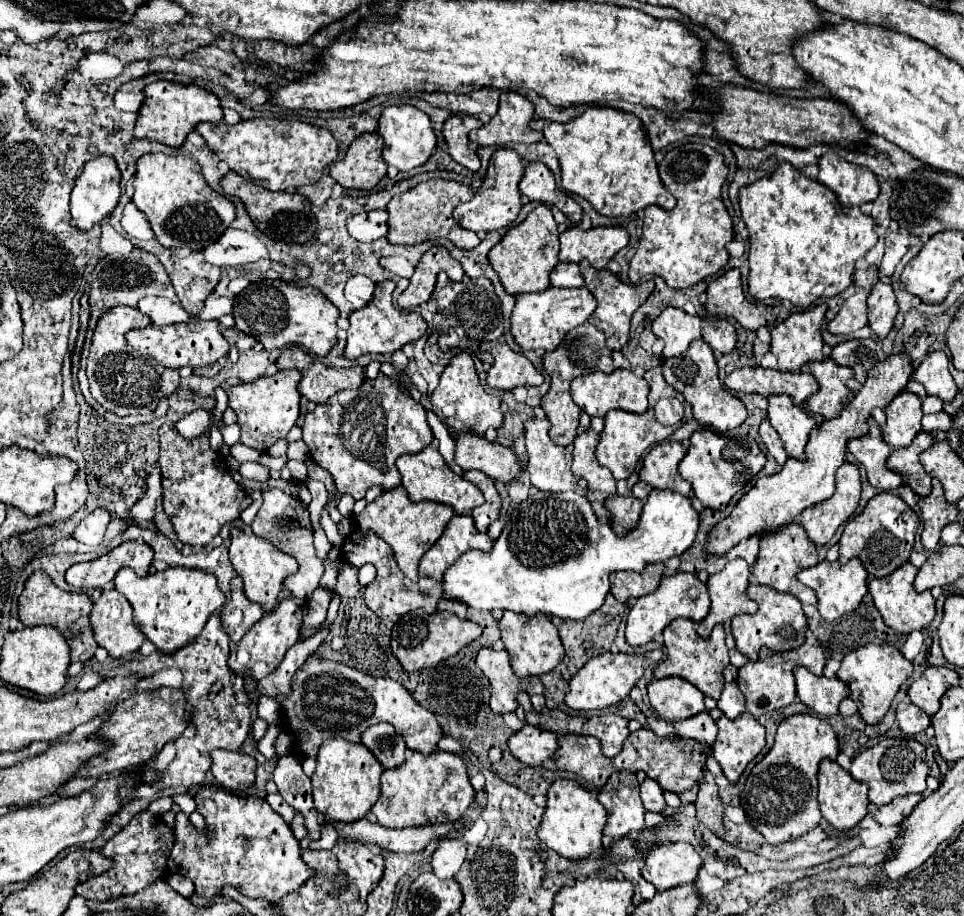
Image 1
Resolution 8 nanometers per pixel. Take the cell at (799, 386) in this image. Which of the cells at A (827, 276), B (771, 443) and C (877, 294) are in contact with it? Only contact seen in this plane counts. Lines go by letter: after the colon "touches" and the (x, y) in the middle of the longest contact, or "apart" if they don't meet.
A: apart
B: apart
C: apart

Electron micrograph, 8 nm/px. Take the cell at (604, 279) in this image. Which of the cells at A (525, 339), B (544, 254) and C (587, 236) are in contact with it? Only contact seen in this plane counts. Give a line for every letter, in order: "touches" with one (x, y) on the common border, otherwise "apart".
A: touches (595, 301)
B: apart
C: touches (597, 269)

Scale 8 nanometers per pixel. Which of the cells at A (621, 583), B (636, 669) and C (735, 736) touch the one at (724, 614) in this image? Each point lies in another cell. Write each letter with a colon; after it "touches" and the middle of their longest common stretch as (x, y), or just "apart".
A: apart
B: apart
C: apart

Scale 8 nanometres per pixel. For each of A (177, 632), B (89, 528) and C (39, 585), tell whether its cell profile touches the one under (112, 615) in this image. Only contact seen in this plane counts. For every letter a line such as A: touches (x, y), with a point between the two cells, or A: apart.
A: touches (132, 612)
B: apart
C: touches (91, 626)

